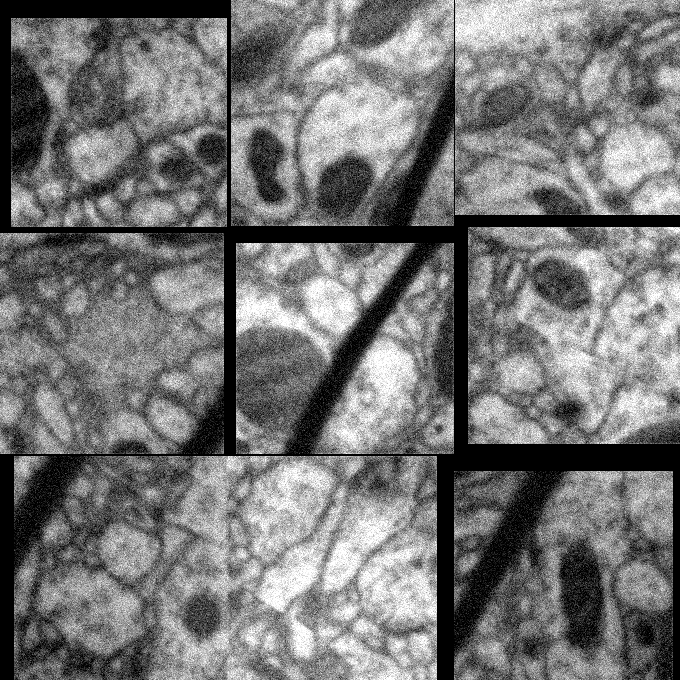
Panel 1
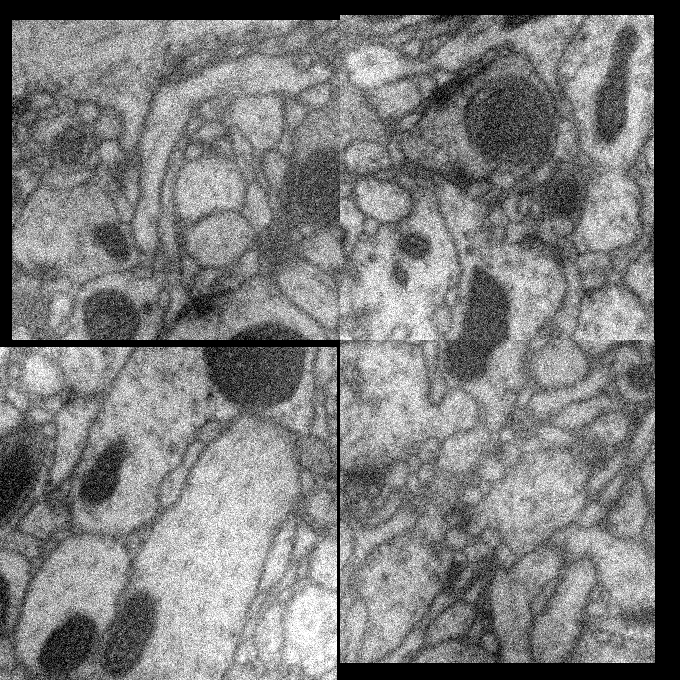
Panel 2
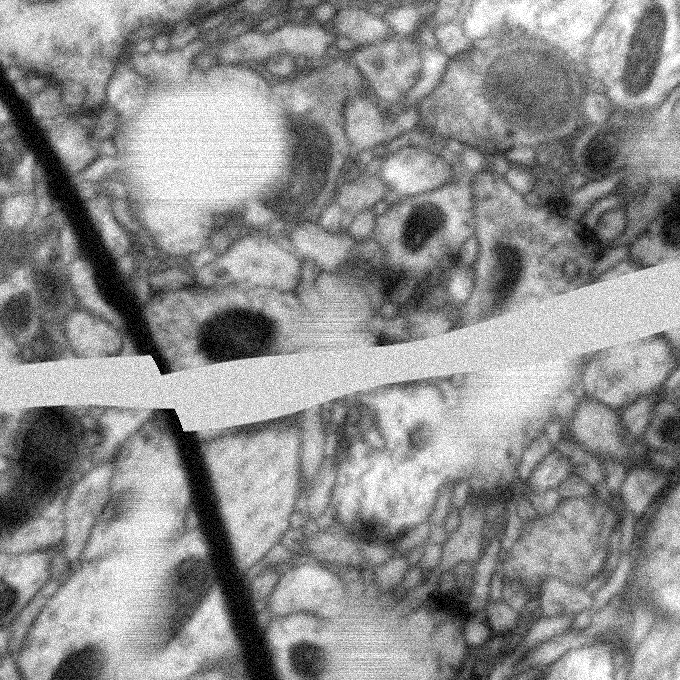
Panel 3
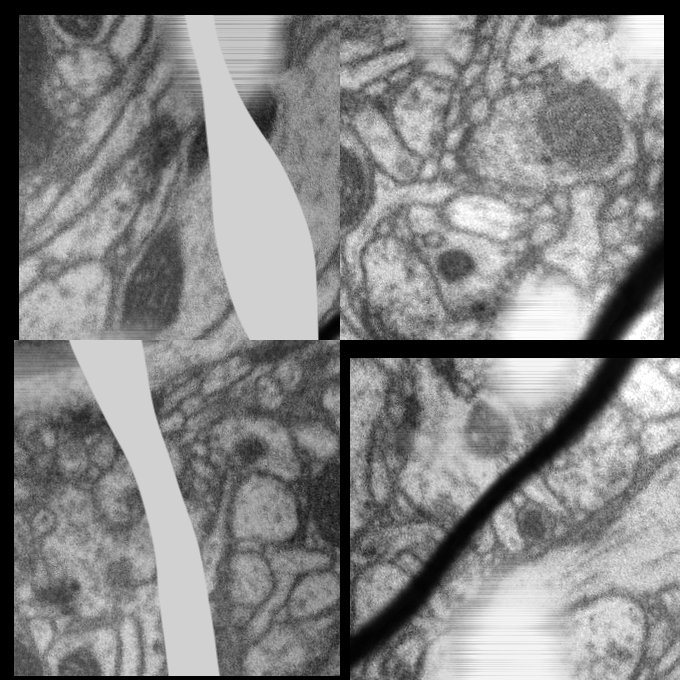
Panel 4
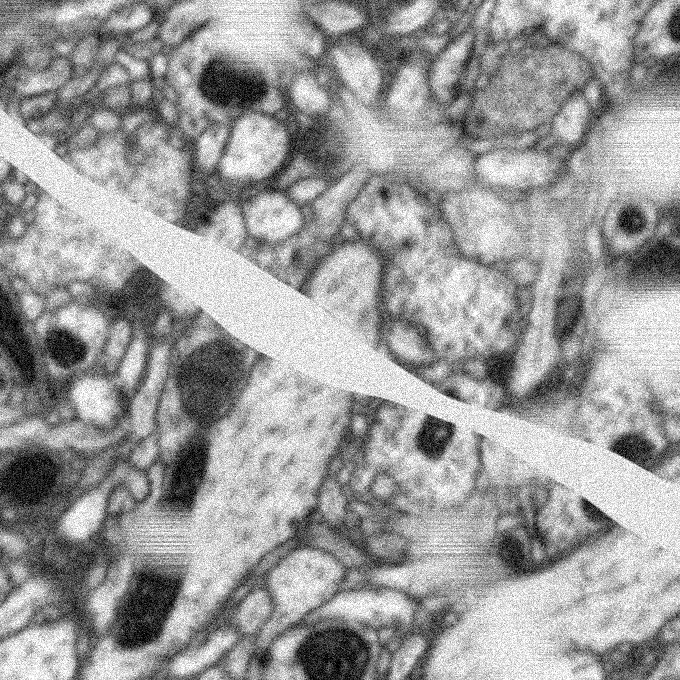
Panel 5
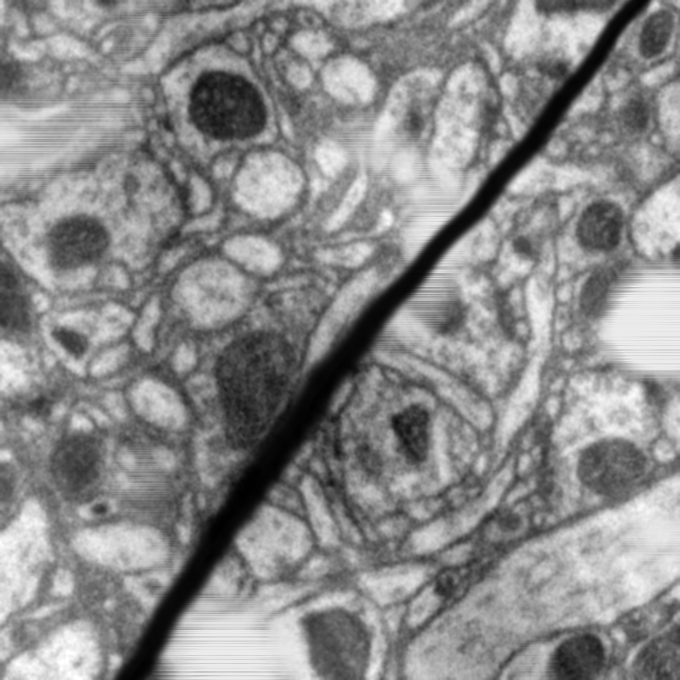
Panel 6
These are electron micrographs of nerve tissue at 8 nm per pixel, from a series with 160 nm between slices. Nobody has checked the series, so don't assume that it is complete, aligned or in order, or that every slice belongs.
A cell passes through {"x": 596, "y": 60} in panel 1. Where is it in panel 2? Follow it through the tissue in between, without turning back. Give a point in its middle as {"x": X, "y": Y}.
{"x": 255, "y": 74}

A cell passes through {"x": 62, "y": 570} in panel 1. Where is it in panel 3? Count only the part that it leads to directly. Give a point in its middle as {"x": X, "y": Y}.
{"x": 302, "y": 651}

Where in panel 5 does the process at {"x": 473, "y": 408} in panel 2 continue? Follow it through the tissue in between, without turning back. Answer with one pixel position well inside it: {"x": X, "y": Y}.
{"x": 433, "y": 448}

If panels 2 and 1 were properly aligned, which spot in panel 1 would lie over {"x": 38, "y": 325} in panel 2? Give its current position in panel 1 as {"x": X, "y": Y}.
{"x": 490, "y": 292}

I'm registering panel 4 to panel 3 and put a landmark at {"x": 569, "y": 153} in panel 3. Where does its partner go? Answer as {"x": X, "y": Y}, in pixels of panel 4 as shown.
{"x": 627, "y": 202}

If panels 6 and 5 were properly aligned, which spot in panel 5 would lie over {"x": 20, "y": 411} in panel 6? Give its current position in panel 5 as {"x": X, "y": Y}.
{"x": 0, "y": 430}

